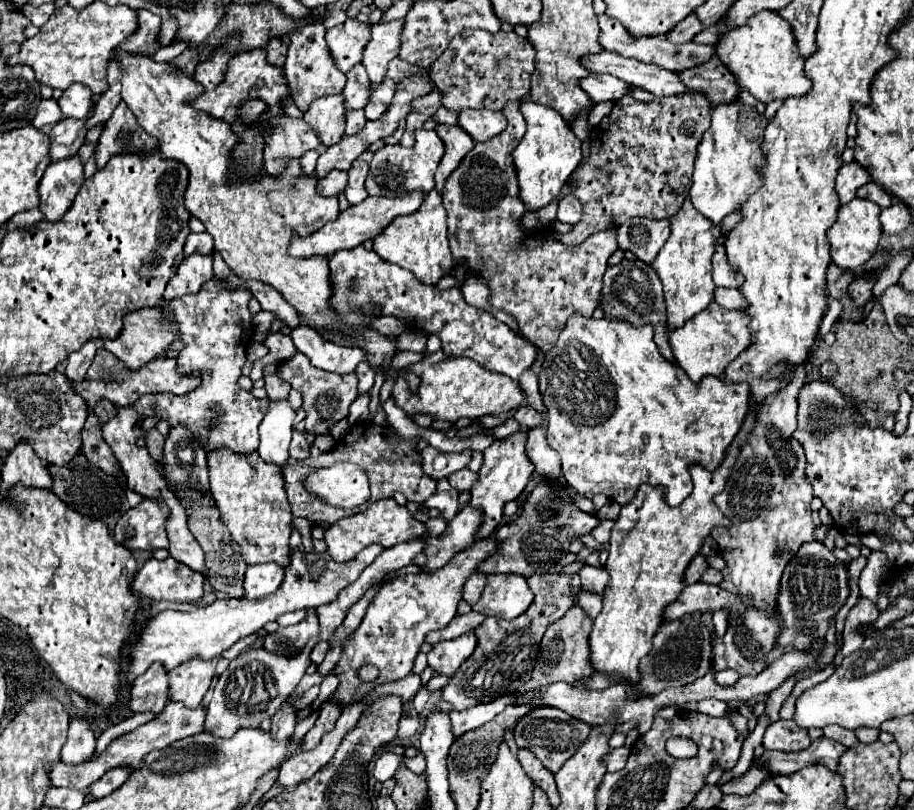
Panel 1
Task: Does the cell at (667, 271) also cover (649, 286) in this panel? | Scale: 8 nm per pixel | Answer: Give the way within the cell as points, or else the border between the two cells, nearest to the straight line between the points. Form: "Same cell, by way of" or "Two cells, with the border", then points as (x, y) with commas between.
Two cells, with the border (651, 264), (652, 269), (654, 269), (654, 271), (658, 274), (659, 280), (662, 282), (665, 304), (667, 307), (667, 326), (669, 331)

